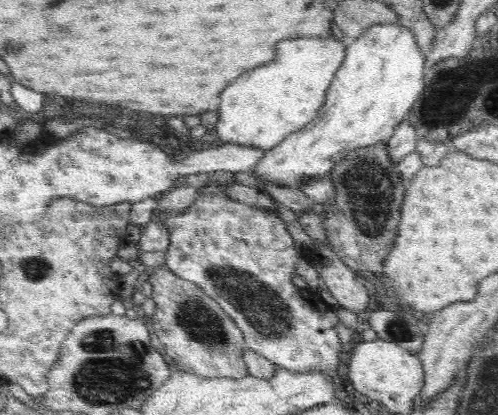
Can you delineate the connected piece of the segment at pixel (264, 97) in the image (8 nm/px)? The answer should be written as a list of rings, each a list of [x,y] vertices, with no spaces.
[[[329,37],[285,39],[277,43],[277,55],[247,75],[237,77],[223,93],[215,125],[217,136],[227,144],[269,150],[289,134],[317,117],[337,69],[345,59],[346,42]]]

